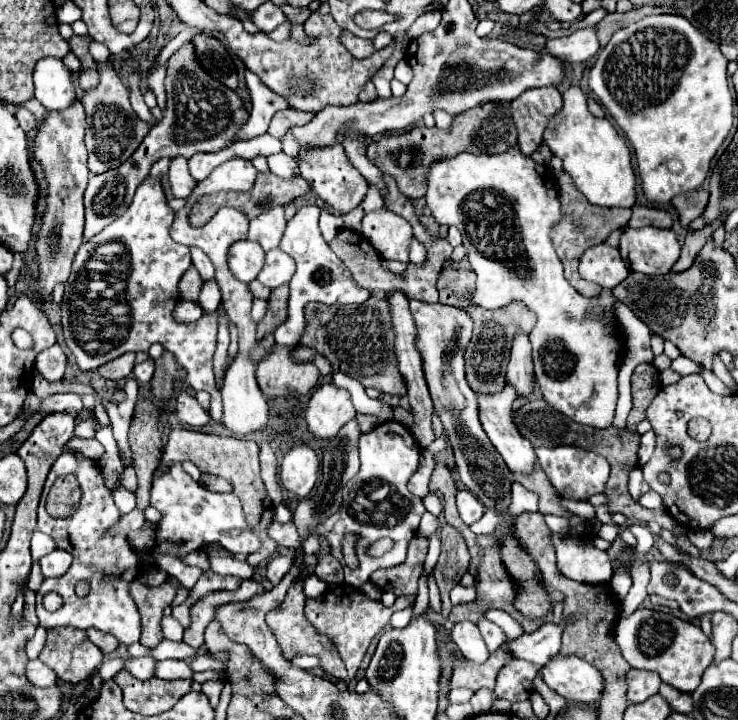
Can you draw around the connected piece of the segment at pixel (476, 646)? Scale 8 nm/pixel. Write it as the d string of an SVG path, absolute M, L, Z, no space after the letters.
M470 621L454 623L452 629L450 629L450 639L452 639L452 643L456 643L458 651L462 651L464 657L468 657L468 659L472 659L476 663L486 661L488 655L490 655L478 627L474 623L470 623Z

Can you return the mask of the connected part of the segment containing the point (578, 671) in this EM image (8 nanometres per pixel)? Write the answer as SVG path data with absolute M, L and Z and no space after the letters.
M554 655L546 667L540 667L542 681L568 701L600 701L602 675L588 661L574 655Z

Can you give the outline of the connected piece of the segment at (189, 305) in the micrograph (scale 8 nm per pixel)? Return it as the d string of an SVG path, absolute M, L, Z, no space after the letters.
M180 299L175 305L172 316L178 323L191 323L203 316L203 310L192 301Z

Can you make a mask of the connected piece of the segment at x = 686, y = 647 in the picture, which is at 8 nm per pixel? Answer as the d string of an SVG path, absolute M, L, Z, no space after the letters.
M636 609L630 617L620 619L616 643L630 667L656 671L664 683L684 693L692 693L698 687L702 673L714 657L714 645L698 625L654 609Z

